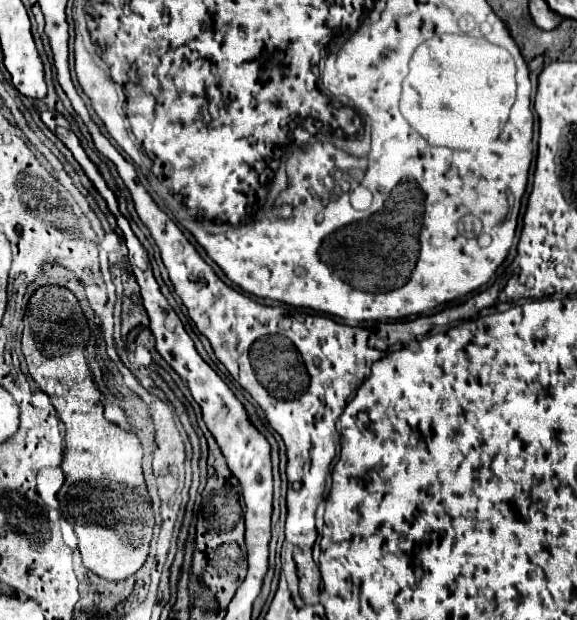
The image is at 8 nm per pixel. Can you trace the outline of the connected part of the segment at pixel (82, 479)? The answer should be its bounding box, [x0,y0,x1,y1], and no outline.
[22,285,154,581]

